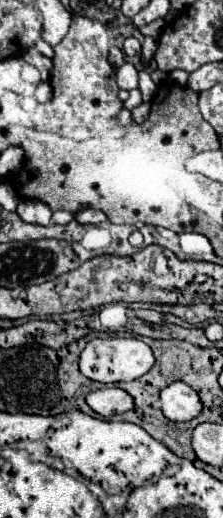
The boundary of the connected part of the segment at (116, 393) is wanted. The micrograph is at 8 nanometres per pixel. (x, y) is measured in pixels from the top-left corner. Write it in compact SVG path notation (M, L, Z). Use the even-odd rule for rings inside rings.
M109 386L109 388L101 388L101 390L93 390L87 396L87 404L103 418L111 418L113 414L119 412L127 412L133 408L133 398L117 388L117 386Z

